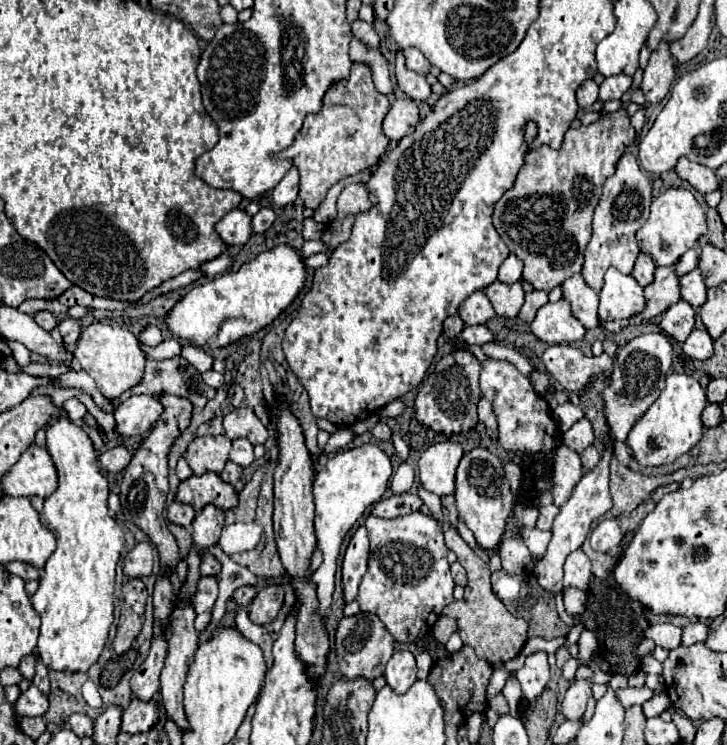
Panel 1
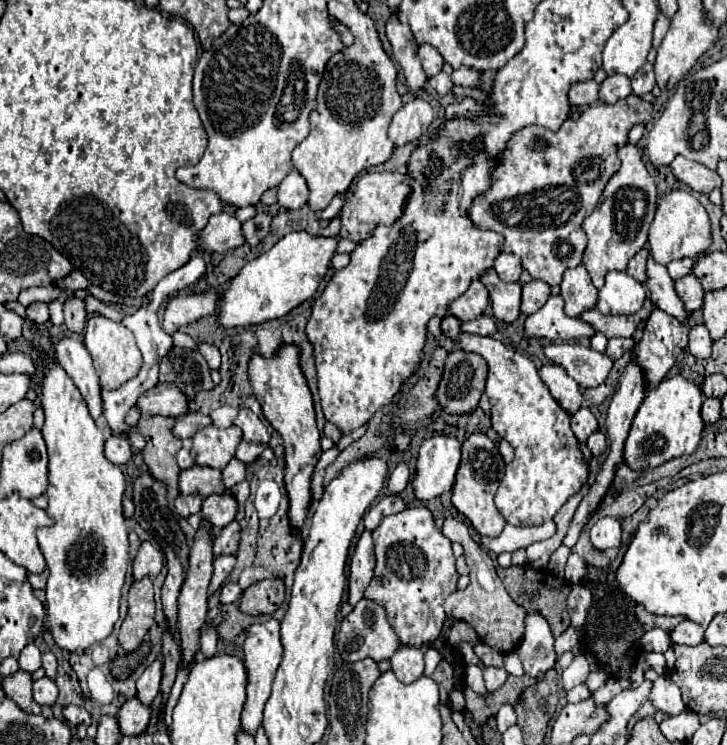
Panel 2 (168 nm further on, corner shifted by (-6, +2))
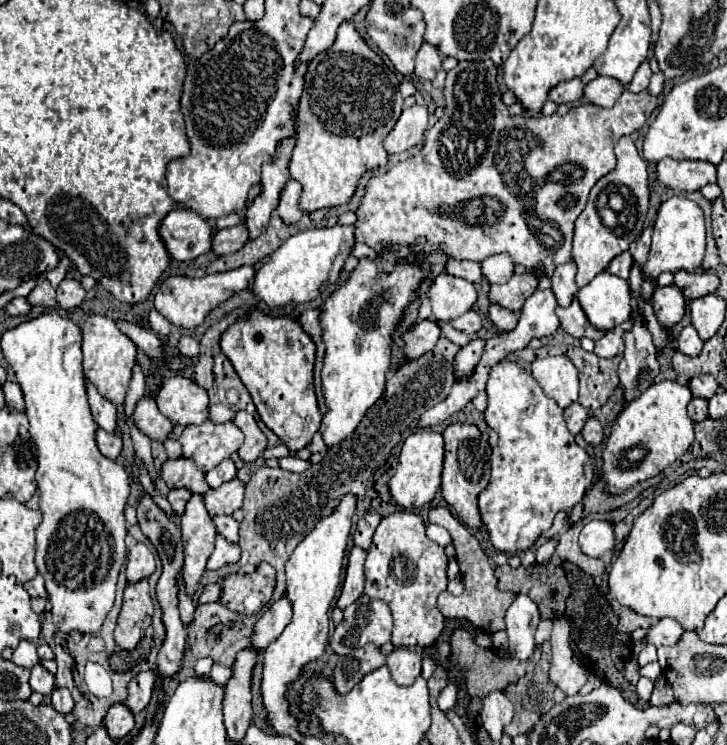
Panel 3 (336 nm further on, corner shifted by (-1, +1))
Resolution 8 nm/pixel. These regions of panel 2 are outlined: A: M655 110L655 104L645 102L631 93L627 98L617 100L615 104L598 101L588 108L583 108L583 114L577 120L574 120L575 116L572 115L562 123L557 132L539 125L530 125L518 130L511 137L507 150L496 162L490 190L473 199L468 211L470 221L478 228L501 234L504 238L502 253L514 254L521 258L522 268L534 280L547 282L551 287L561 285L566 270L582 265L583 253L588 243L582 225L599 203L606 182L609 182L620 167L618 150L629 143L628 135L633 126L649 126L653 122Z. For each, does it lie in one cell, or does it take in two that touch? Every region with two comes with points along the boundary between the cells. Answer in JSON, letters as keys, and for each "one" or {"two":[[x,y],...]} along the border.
{"A":"one"}

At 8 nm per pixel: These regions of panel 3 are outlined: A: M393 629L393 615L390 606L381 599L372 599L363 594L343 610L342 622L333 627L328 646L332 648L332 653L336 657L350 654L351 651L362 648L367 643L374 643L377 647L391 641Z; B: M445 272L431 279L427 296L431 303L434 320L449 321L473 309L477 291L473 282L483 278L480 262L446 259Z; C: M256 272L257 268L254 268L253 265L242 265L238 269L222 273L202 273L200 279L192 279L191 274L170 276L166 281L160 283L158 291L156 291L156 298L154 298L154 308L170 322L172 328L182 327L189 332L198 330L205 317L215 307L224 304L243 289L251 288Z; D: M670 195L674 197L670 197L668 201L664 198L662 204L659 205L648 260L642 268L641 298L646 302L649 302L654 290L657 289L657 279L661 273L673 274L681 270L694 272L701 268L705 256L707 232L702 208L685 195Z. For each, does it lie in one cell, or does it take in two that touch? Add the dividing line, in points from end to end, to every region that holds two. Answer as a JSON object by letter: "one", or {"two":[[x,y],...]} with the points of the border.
{"A":"one","B":{"two":[[444,272],[458,276],[472,282]]},"C":"one","D":"one"}

